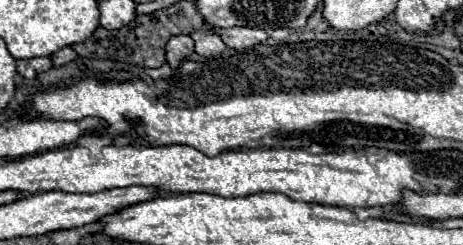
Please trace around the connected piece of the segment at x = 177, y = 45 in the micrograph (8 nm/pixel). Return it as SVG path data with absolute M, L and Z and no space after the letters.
M174 36L166 44L166 62L170 68L178 68L182 60L186 60L194 52L194 40L190 36Z

